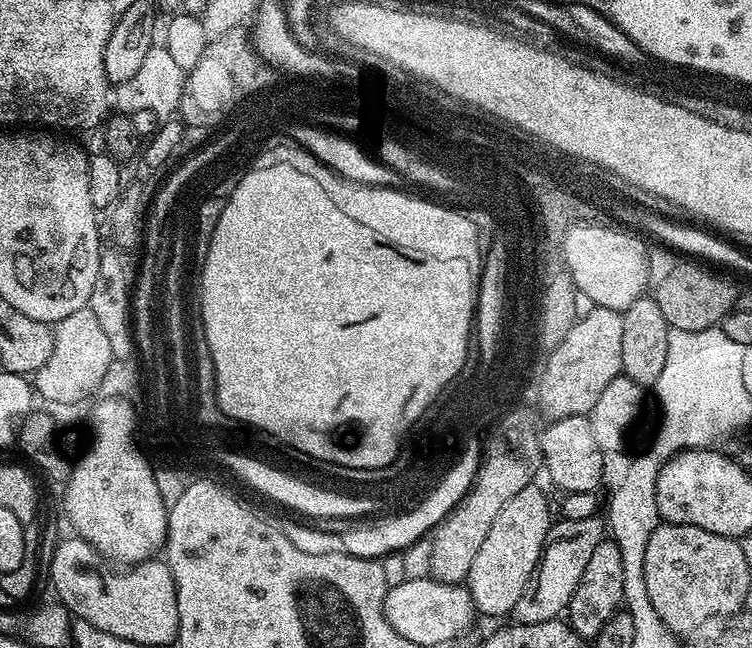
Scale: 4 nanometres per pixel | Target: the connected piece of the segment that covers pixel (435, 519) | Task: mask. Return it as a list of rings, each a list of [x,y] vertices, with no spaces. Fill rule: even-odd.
[[[472,444],[472,452],[468,452],[468,456],[464,456],[464,460],[460,460],[459,467],[456,467],[455,472],[448,476],[443,487],[439,488],[436,495],[432,496],[432,499],[428,500],[428,503],[424,504],[424,507],[420,508],[419,511],[411,515],[385,516],[373,519],[371,522],[360,522],[364,524],[358,525],[357,528],[356,525],[349,527],[348,531],[339,537],[339,547],[350,556],[366,558],[367,560],[380,560],[386,556],[403,553],[405,551],[403,548],[410,547],[415,540],[422,539],[424,535],[427,537],[444,519],[445,514],[468,493],[472,479],[476,476],[476,468],[480,465],[481,451],[482,444]]]

